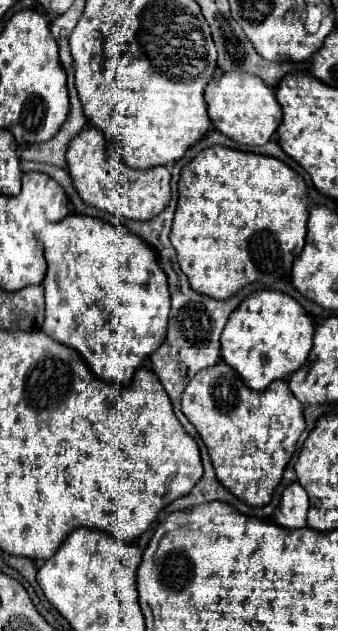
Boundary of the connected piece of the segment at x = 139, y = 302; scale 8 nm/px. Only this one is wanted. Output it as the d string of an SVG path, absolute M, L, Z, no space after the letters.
M66 216L60 222L50 222L42 230L44 254L48 272L42 282L46 292L46 320L42 330L80 352L90 370L108 382L129 386L134 370L166 340L170 292L164 270L152 248L130 230L102 222L90 216Z

